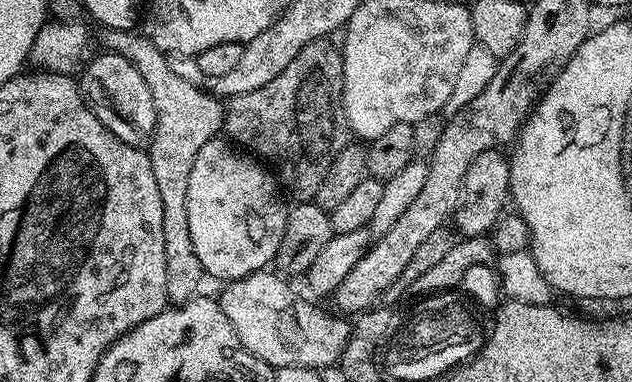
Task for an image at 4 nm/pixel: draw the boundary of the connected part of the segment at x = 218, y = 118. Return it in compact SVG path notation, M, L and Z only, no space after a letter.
M106 30L104 36L106 36L105 49L107 51L120 54L128 60L132 60L132 64L136 64L136 70L144 76L144 80L148 84L148 92L152 92L152 100L156 104L156 128L148 143L148 153L150 163L152 164L152 172L156 175L156 188L160 188L160 204L164 204L164 260L168 264L168 296L171 303L181 304L199 293L198 285L201 284L202 278L204 279L204 271L200 264L200 259L196 256L196 248L192 248L192 236L188 233L188 176L192 176L192 164L196 164L196 152L200 152L200 148L204 148L204 144L208 144L208 140L217 138L223 133L226 108L213 93L207 92L205 94L205 89L202 86L190 86L188 80L183 80L181 76L176 76L176 72L172 72L172 68L168 68L166 55L162 53L160 48L156 48L156 44L152 44L152 40L146 38L145 33L135 32L134 30Z

